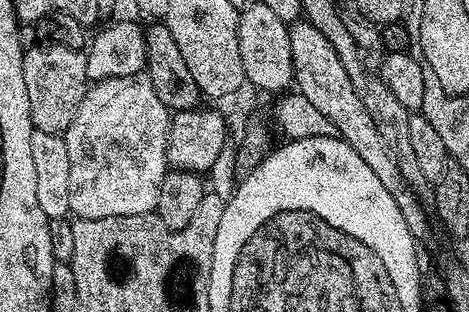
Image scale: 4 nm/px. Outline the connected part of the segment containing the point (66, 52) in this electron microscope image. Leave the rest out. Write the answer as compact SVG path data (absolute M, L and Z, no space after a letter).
M39 44L24 51L22 76L26 76L26 96L30 96L33 127L42 132L63 135L88 92L87 53L55 44Z

